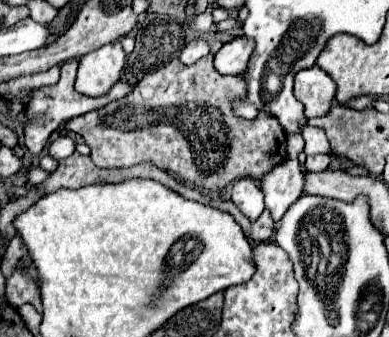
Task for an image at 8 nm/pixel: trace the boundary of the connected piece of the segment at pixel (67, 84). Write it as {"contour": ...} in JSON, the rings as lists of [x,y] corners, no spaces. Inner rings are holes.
{"contour":[[[71,59],[67,63],[61,65],[61,79],[55,83],[55,85],[47,85],[47,87],[41,87],[41,89],[35,89],[33,95],[31,95],[31,101],[27,105],[27,111],[29,115],[33,115],[33,121],[29,125],[25,125],[25,145],[31,153],[39,153],[43,149],[43,145],[47,143],[49,135],[67,119],[75,117],[75,115],[83,115],[83,113],[89,113],[89,111],[95,111],[95,109],[101,109],[103,105],[115,101],[115,99],[123,99],[125,95],[129,95],[133,91],[135,85],[127,83],[127,81],[119,81],[107,95],[103,97],[85,97],[81,93],[75,91],[73,83],[75,83],[75,75],[77,75],[77,59]]]}

